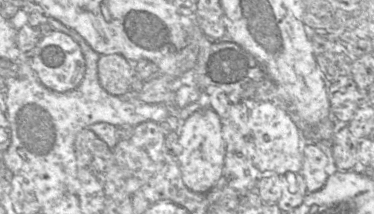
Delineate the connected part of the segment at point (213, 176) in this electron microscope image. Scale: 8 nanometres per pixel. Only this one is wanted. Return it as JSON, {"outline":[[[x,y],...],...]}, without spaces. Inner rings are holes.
{"outline":[[[210,107],[194,112],[181,123],[178,165],[186,187],[196,193],[208,192],[223,176],[225,143],[221,119]]]}

